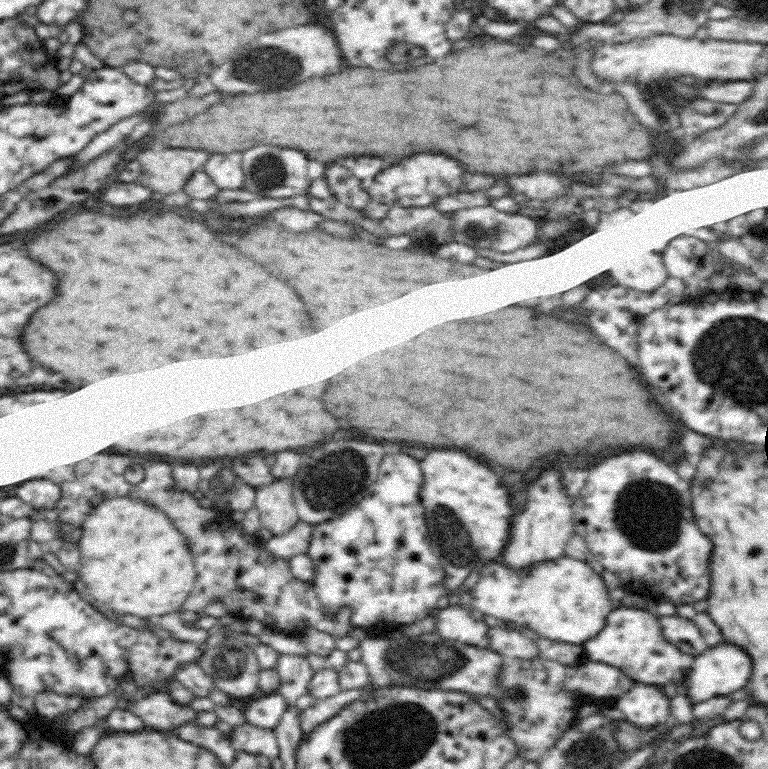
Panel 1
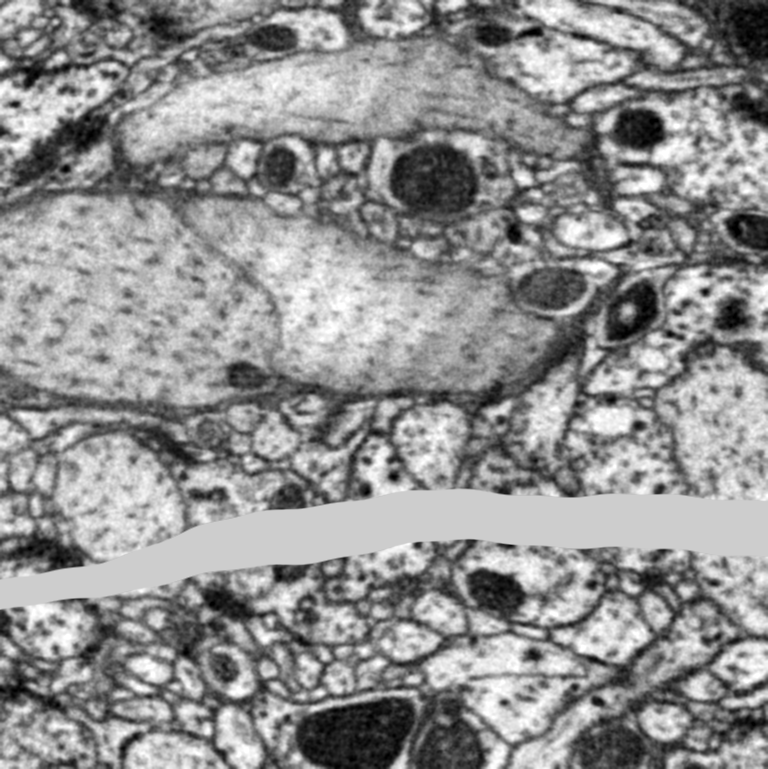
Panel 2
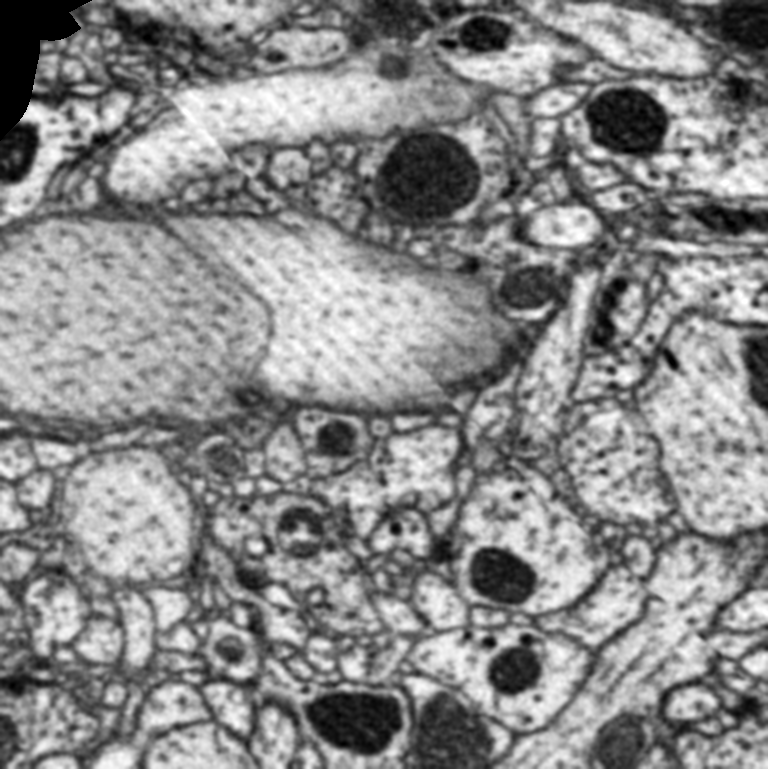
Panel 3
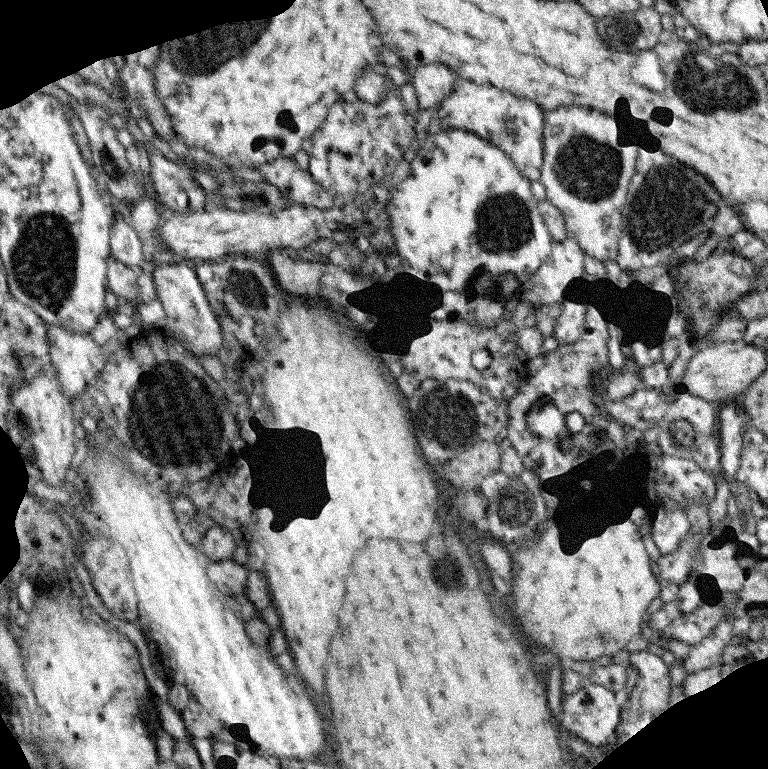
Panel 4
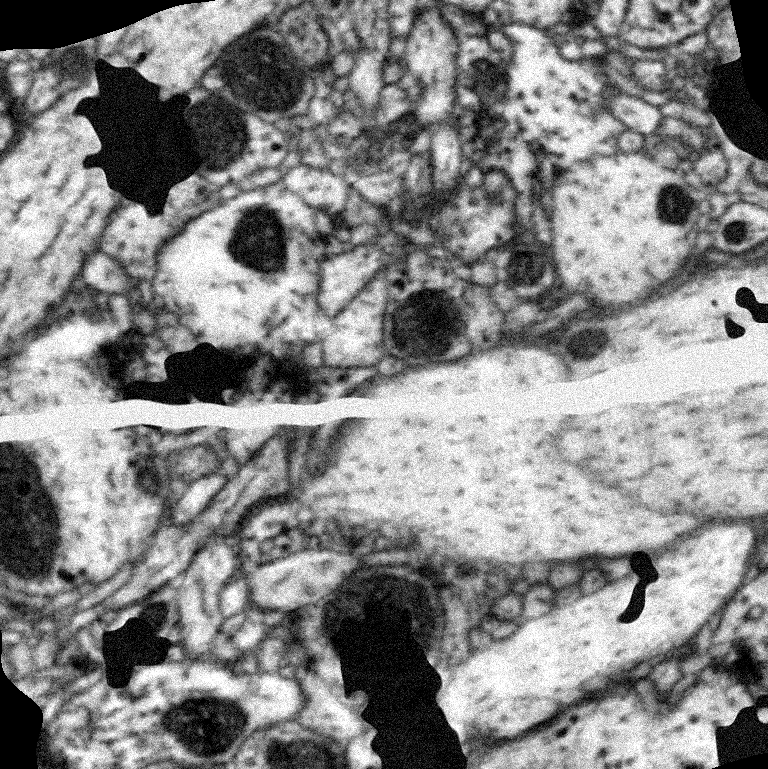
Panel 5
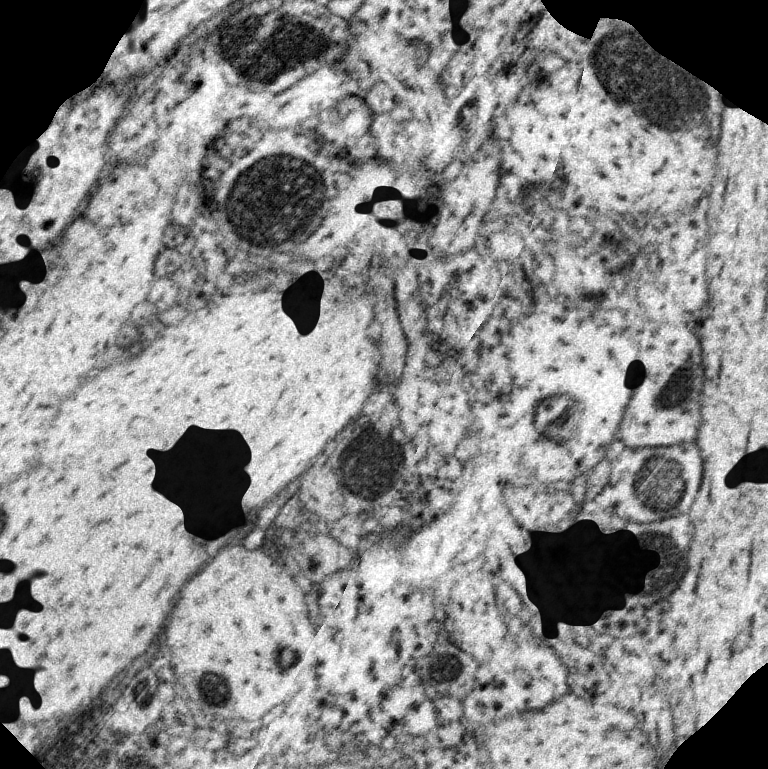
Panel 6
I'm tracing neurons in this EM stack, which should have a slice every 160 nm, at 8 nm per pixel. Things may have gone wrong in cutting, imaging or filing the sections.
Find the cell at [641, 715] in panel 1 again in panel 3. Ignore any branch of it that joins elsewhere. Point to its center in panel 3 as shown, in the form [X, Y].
[692, 703]

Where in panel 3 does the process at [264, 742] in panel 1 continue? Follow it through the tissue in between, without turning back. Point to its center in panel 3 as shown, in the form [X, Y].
[117, 768]

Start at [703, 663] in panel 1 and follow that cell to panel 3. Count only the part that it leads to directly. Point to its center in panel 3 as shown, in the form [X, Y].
[760, 609]

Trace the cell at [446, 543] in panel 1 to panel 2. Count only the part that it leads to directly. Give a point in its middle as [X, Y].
[429, 437]

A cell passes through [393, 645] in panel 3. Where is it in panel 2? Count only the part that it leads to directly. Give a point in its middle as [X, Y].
[370, 672]

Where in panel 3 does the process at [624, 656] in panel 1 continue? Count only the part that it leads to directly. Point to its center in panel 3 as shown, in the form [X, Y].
[618, 597]

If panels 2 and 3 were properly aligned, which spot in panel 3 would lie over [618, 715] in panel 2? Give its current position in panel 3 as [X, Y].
[625, 703]

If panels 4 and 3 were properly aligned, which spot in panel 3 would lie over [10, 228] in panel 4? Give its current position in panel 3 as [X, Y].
[667, 94]

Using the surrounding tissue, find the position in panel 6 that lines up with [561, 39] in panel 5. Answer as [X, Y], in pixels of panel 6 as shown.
[404, 744]

